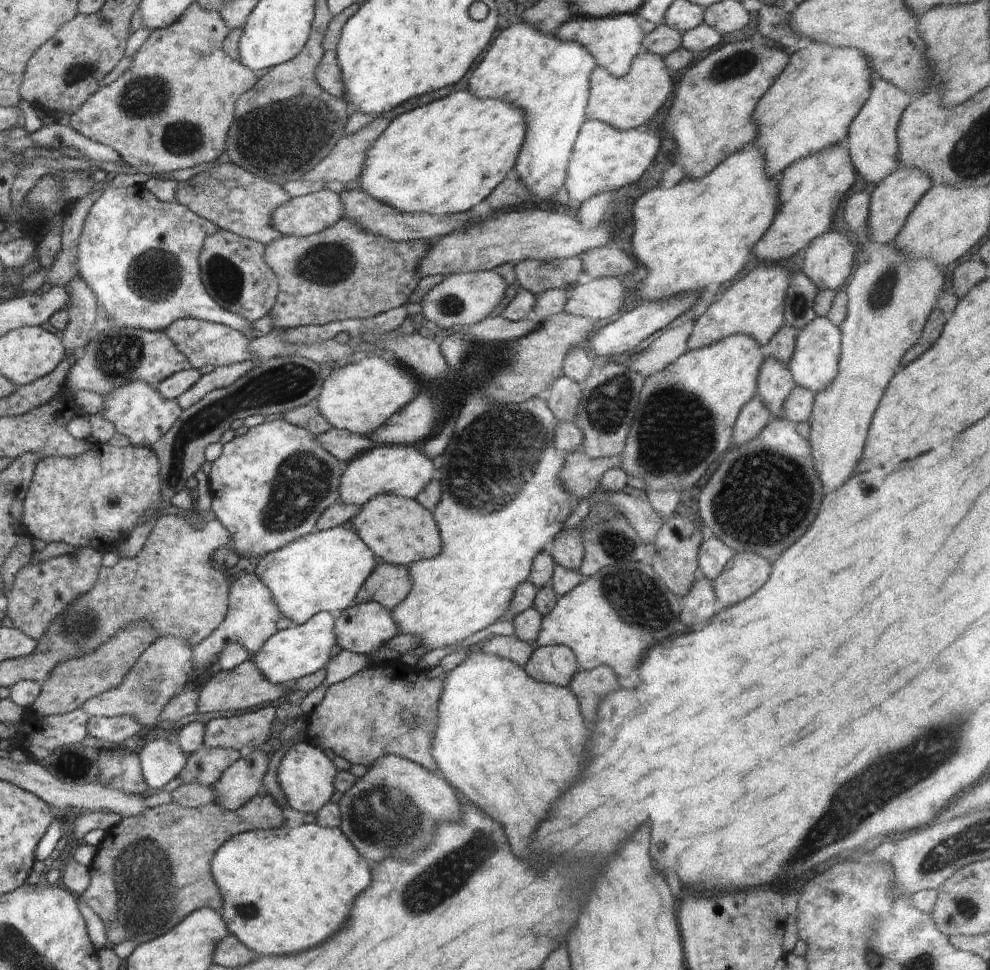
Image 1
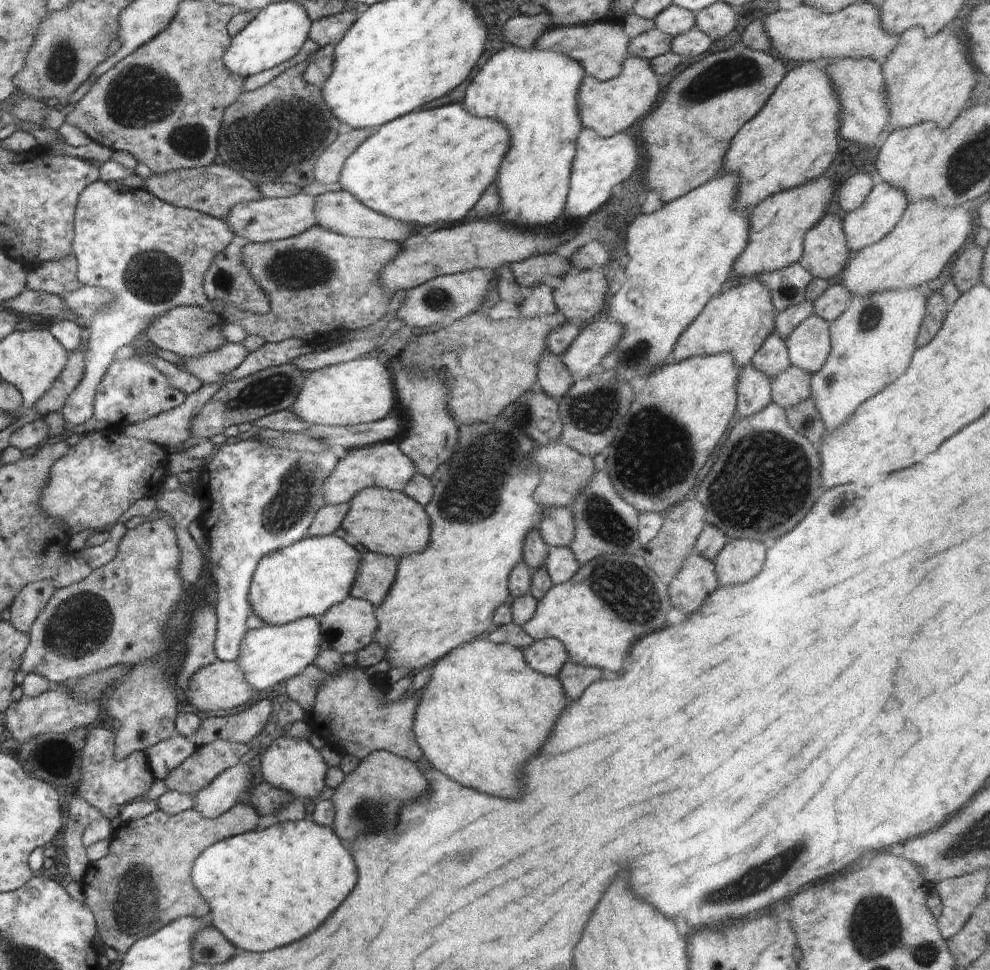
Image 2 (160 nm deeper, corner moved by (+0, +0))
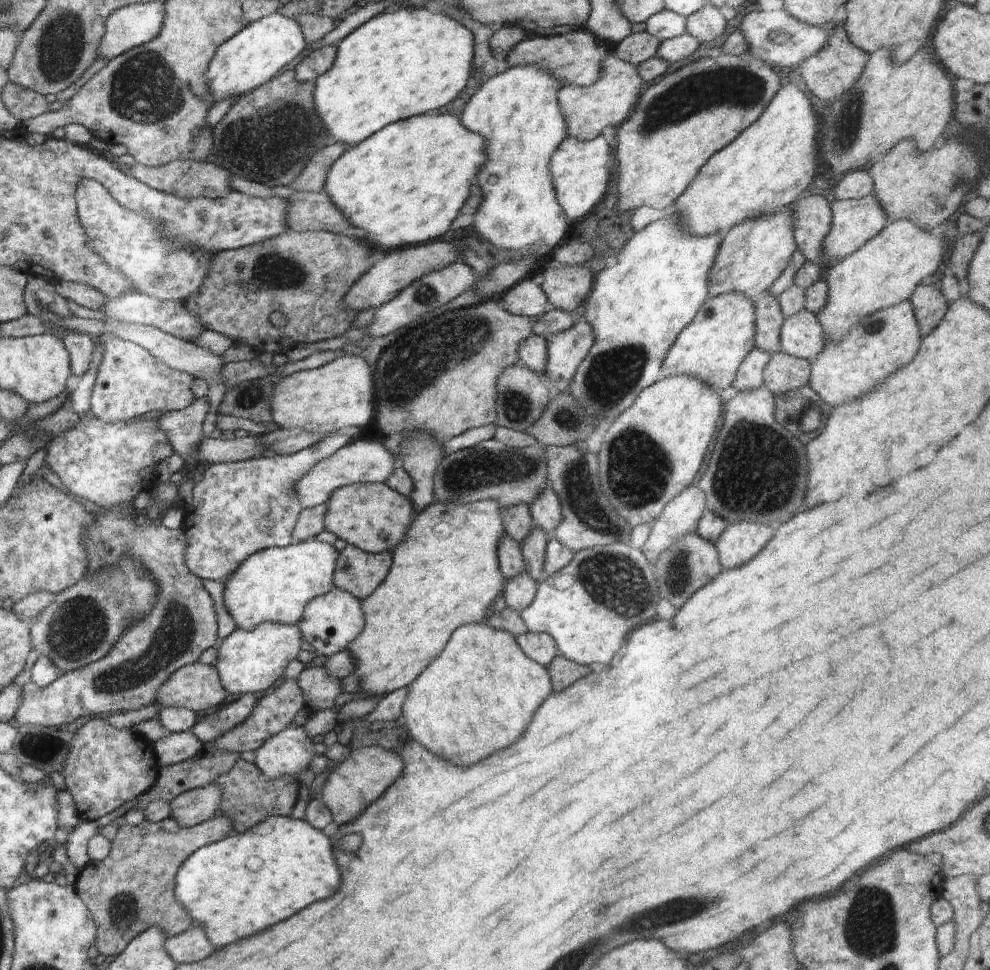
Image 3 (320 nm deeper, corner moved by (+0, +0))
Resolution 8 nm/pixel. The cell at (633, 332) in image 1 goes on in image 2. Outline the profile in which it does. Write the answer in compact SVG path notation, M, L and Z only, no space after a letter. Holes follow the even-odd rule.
M608 319L594 320L580 331L560 358L568 372L577 377L592 376L600 362L620 340L623 326Z

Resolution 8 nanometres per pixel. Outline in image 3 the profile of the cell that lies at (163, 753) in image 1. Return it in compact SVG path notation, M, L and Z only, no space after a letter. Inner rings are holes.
M190 731L165 734L155 742L156 756L159 756L162 767L192 758L201 747L201 740Z

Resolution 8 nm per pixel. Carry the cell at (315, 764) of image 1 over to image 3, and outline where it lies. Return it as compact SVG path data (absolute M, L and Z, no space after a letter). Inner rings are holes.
M288 725L279 733L270 736L260 748L257 748L254 763L269 779L278 778L280 775L288 775L298 780L300 772L309 768L309 764L313 759L313 746L314 744L308 738L307 732L303 726Z

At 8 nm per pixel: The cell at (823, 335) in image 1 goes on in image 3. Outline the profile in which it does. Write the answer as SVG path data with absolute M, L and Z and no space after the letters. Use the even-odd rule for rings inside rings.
M802 309L784 319L780 329L780 351L812 362L826 346L817 316Z

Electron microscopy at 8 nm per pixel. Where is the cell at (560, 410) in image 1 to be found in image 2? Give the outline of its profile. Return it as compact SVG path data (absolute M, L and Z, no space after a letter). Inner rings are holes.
M544 351L537 364L536 386L552 398L561 397L574 382L562 359L553 352Z

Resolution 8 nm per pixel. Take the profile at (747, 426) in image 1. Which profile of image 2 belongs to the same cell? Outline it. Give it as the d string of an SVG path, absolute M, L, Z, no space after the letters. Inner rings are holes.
M749 364L741 368L736 385L737 403L730 427L742 417L754 414L771 400L771 376Z

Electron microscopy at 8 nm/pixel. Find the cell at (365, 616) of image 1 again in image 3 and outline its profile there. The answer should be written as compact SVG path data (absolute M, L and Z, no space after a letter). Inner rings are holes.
M333 586L325 595L315 596L315 598L307 604L303 612L303 618L298 620L295 625L300 629L301 638L314 646L322 657L327 658L346 649L365 627L361 600L358 600L358 598L349 592Z

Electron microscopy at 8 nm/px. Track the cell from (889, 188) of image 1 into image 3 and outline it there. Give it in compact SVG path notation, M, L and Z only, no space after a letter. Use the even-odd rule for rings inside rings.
M874 192L861 199L834 200L831 202L831 211L831 230L828 231L821 244L820 264L824 267L840 262L856 252L865 242L876 236L887 223L886 214Z

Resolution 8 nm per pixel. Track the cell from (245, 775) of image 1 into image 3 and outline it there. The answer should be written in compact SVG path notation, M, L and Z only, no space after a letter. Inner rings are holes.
M216 784L184 791L178 798L171 800L169 818L178 821L182 828L193 827L213 817L220 799L221 790Z

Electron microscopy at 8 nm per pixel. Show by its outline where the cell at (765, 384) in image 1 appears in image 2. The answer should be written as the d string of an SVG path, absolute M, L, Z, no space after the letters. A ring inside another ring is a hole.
M775 330L772 331L752 357L750 364L771 378L779 375L791 364L785 340Z

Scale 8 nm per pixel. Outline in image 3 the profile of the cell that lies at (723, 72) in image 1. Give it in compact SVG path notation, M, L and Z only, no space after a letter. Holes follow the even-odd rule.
M749 53L741 56L720 54L718 58L702 58L684 64L682 68L654 82L639 96L633 111L620 125L617 133L613 154L618 170L618 210L633 212L644 205L656 210L668 208L689 187L700 167L712 155L730 144L745 128L758 120L780 88L778 74L764 60Z

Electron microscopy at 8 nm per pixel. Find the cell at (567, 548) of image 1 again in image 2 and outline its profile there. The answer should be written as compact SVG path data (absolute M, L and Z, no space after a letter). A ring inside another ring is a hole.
M545 506L538 529L549 548L569 548L575 531L572 508Z

